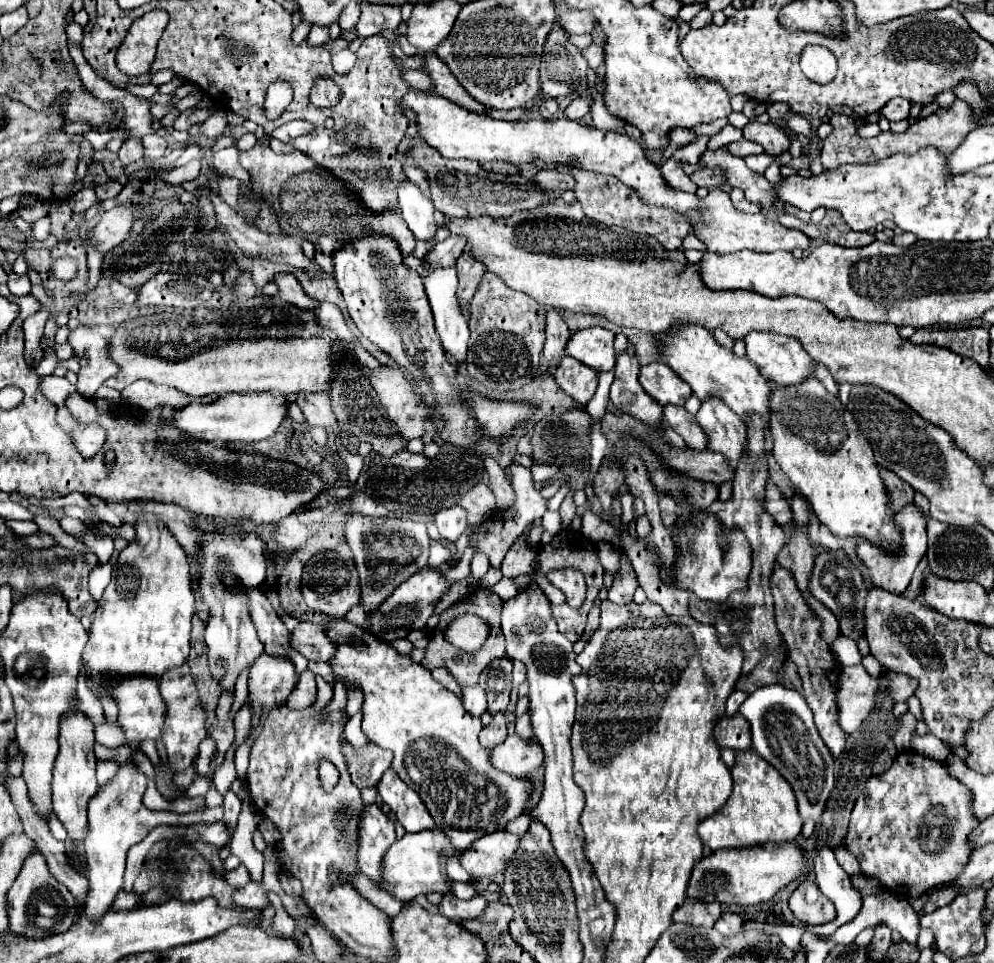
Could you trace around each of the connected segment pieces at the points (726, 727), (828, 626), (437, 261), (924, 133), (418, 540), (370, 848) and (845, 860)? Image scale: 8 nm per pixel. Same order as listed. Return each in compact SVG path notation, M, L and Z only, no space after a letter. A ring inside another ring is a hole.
M740 713L720 719L716 725L714 739L720 747L730 749L750 749L750 725L742 719Z
M810 599L808 603L812 607L812 611L818 613L818 617L824 621L824 629L822 629L822 637L828 645L834 643L834 639L840 635L840 625L838 625L838 619L834 617L834 613L830 613L822 603L818 603L816 599Z
M450 235L446 241L438 243L438 245L434 247L434 251L430 251L430 255L422 259L422 265L428 265L428 267L422 267L422 269L420 269L420 277L428 275L428 271L430 271L432 267L436 267L436 265L438 265L438 267L440 267L440 265L442 265L442 267L454 265L456 259L462 255L464 245L466 245L466 239L462 239L460 235L458 235L458 237L456 237L456 235Z
M956 99L954 105L950 109L940 109L938 113L924 117L920 121L914 121L904 133L880 133L874 139L862 139L856 131L854 125L854 117L850 115L832 115L830 117L830 125L834 127L832 133L822 141L822 167L824 171L836 169L840 165L848 165L848 163L876 163L880 159L886 159L894 153L906 153L912 155L914 151L920 151L924 147L936 147L940 153L950 153L954 151L954 147L958 147L958 143L962 143L962 139L976 127L974 125L974 113L968 107L968 103Z
M346 513L344 521L346 543L354 553L354 563L360 575L362 597L360 605L370 615L376 611L408 577L418 573L428 563L428 543L430 537L426 533L426 525L408 519L396 517L366 517L362 513ZM410 565L410 567L408 567Z
M376 803L364 805L364 809L360 811L358 849L354 859L360 871L372 881L380 879L382 855L394 841L396 841L394 823L380 811Z
M838 845L838 847L834 849L834 855L836 855L840 867L842 867L848 875L860 875L860 871L858 871L858 861L854 859L854 855L850 855L850 853L846 851L844 845Z

